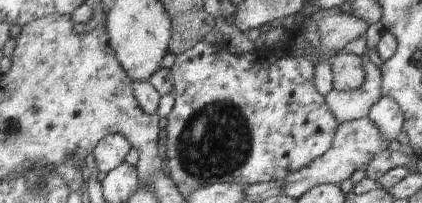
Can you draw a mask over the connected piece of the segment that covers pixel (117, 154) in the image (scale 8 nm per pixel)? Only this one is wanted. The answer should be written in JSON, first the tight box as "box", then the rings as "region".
{"box":[92,134,130,174],"region":[[[108,134],[97,143],[92,152],[97,170],[107,174],[117,166],[121,166],[130,150],[130,142],[125,136]]]}

